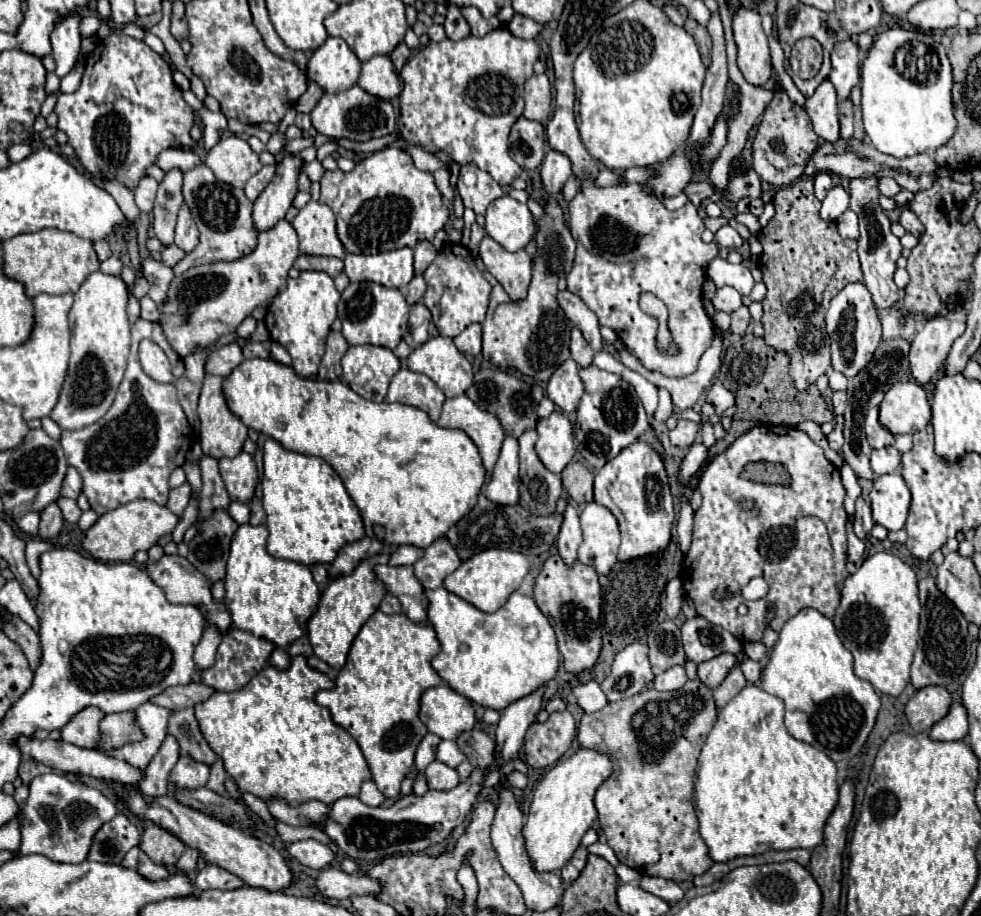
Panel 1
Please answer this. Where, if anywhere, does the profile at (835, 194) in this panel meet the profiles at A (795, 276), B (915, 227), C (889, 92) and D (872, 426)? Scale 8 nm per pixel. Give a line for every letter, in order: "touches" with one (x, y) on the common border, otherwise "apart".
A: touches (822, 218)
B: apart
C: apart
D: apart

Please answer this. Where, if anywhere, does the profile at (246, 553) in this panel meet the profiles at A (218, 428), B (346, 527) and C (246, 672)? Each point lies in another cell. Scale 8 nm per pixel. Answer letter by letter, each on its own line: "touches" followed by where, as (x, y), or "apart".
A: apart
B: touches (280, 558)
C: touches (254, 635)

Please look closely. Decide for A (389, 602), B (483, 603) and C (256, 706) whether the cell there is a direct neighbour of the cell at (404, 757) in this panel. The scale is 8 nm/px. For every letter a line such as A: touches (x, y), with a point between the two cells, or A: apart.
A: touches (389, 613)
B: apart
C: touches (342, 726)

